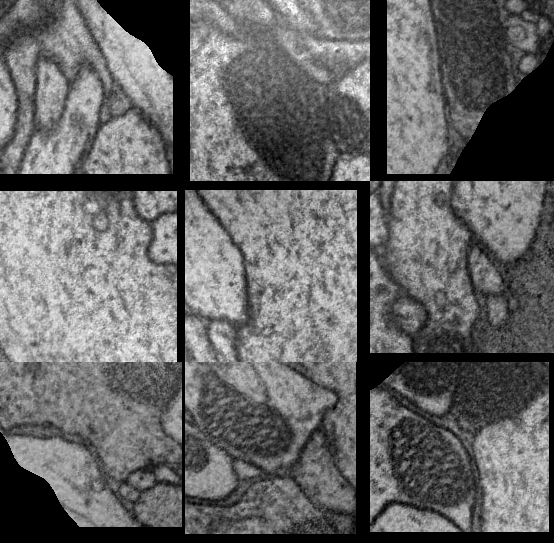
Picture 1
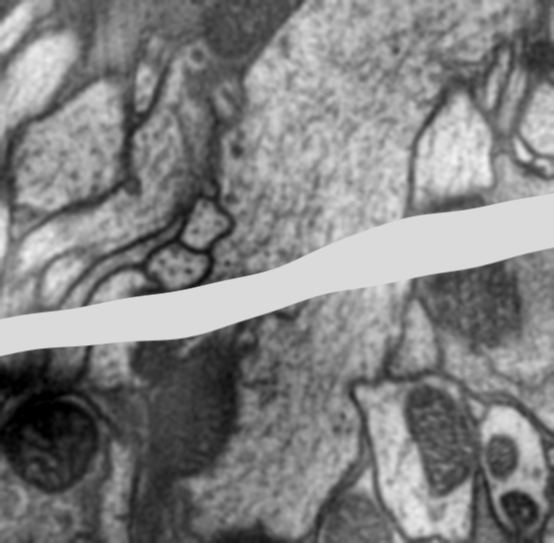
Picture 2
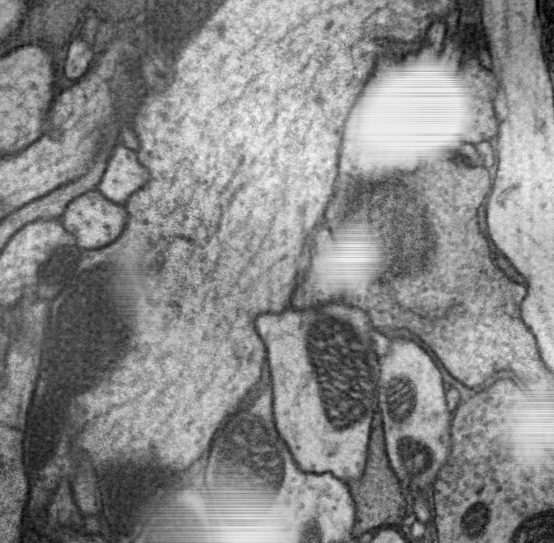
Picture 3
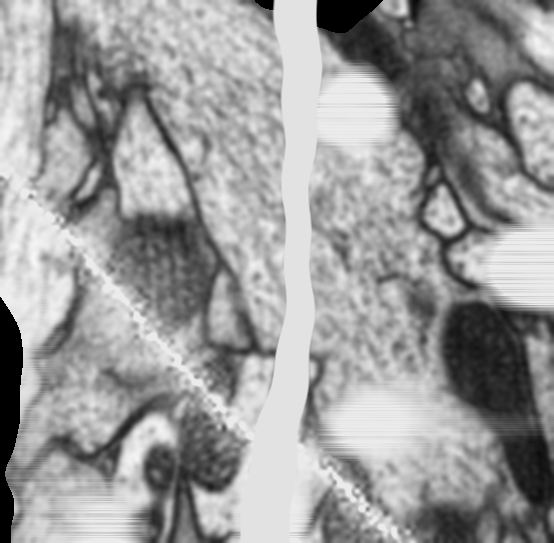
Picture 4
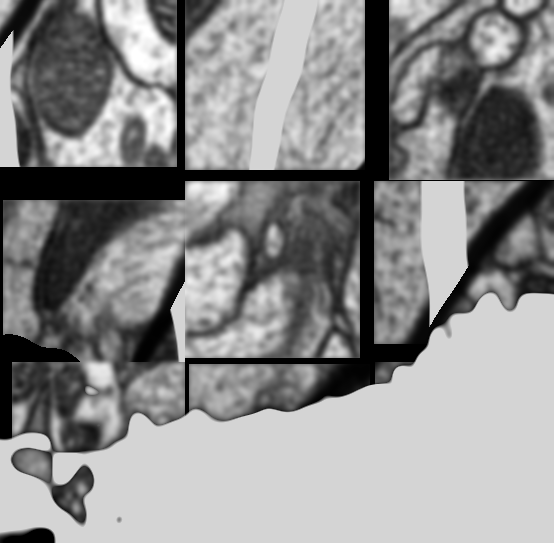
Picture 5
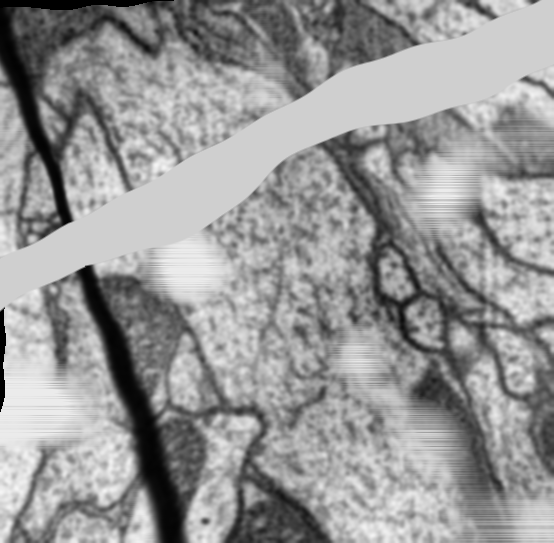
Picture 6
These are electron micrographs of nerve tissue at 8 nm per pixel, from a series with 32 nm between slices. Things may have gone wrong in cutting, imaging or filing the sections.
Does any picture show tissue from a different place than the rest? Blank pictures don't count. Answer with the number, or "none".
none

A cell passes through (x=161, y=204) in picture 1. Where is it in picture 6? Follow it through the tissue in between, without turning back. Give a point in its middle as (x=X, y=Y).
(x=424, y=318)

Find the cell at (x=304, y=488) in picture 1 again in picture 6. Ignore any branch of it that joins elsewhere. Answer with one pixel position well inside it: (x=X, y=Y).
(x=189, y=390)

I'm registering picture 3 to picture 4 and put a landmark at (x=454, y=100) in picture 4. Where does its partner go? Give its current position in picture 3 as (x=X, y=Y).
(x=99, y=63)

